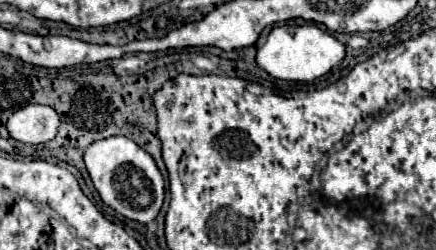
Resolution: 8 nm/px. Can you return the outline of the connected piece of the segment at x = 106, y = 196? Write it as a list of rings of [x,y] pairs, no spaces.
[[[117,135],[95,141],[85,151],[83,159],[103,203],[107,203],[123,217],[139,223],[151,223],[157,219],[165,199],[165,179],[155,159],[147,151],[143,151],[133,139]]]

